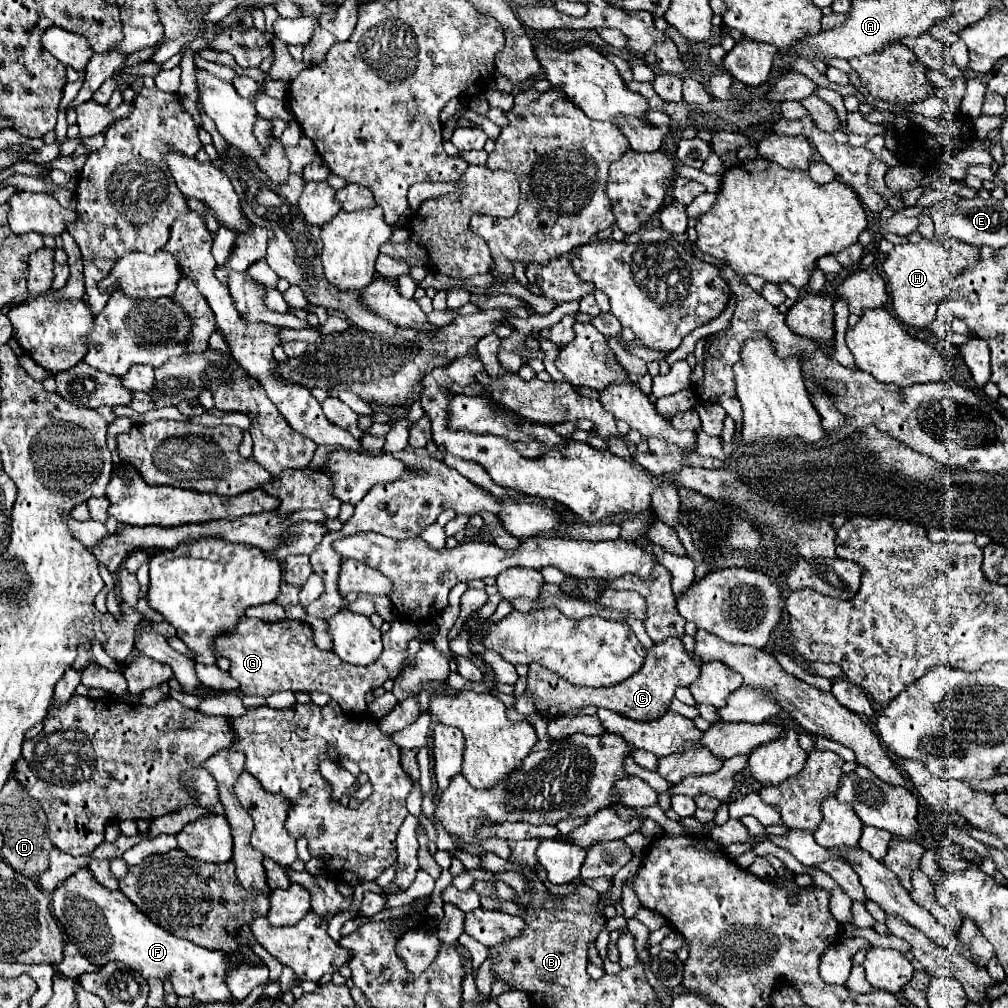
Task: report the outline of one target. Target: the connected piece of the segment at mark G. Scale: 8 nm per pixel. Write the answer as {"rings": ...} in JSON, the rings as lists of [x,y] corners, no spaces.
{"rings":[[[242,618],[236,626],[236,634],[226,634],[218,640],[218,656],[226,656],[232,662],[230,676],[240,682],[240,690],[246,696],[260,694],[264,698],[282,692],[326,692],[338,702],[338,706],[348,716],[360,716],[366,712],[366,694],[382,686],[390,676],[396,678],[404,658],[408,642],[416,636],[416,624],[408,620],[392,620],[392,628],[382,634],[384,652],[370,666],[354,666],[338,660],[334,652],[320,650],[312,640],[312,630],[306,622],[300,620],[282,620],[282,622],[262,622],[254,618]]]}

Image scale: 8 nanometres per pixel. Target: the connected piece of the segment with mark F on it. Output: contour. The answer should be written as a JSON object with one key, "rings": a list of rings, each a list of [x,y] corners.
{"rings":[[[82,868],[76,874],[72,874],[72,878],[62,882],[52,892],[52,912],[58,918],[58,922],[62,924],[64,932],[68,936],[68,942],[74,942],[76,948],[82,952],[82,956],[86,956],[92,964],[102,966],[110,960],[124,962],[128,968],[134,968],[136,972],[140,972],[146,980],[152,980],[152,978],[158,978],[162,982],[170,980],[174,986],[174,992],[178,996],[188,996],[188,998],[194,998],[196,1002],[204,1002],[204,1004],[206,1002],[228,1002],[232,998],[230,988],[226,986],[226,978],[232,970],[232,964],[228,960],[230,954],[196,946],[186,938],[178,938],[178,936],[166,932],[158,924],[154,924],[146,914],[142,914],[134,904],[130,904],[130,900],[122,892],[104,890],[94,880],[94,876],[88,868]]]}

